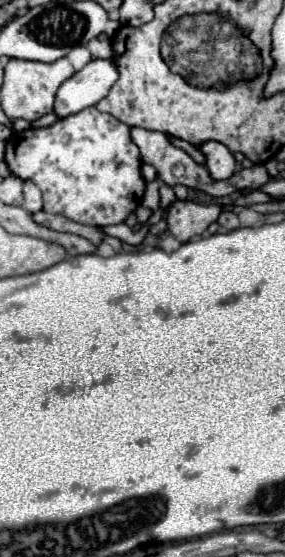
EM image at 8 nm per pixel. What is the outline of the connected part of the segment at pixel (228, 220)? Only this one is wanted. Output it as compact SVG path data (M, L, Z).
M222 210L222 214L218 216L218 224L224 228L224 230L236 230L240 228L240 222L238 222L238 216L230 210Z

